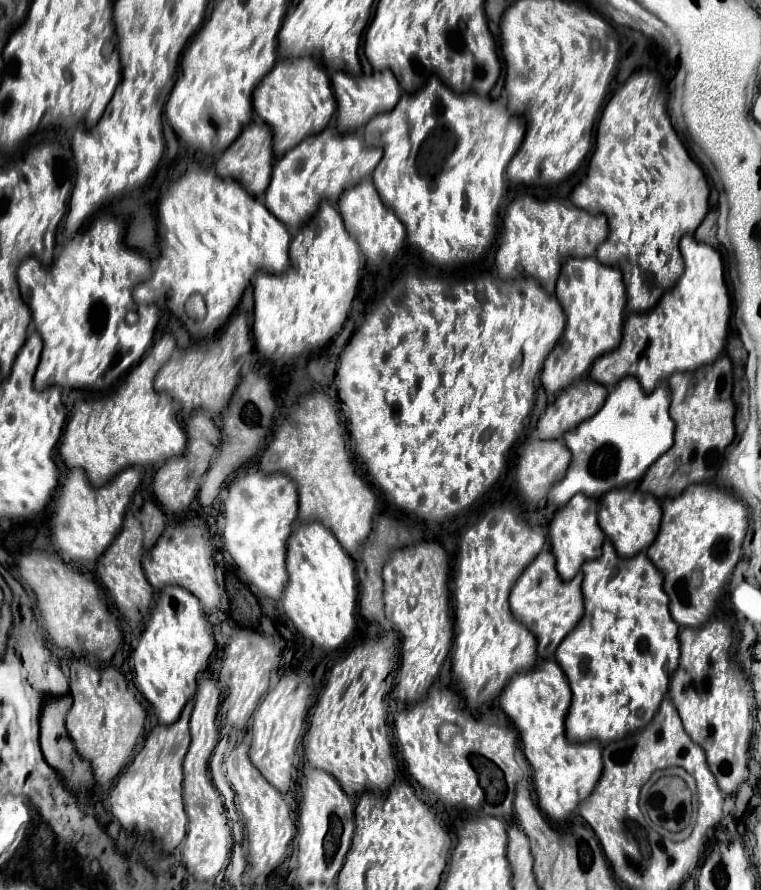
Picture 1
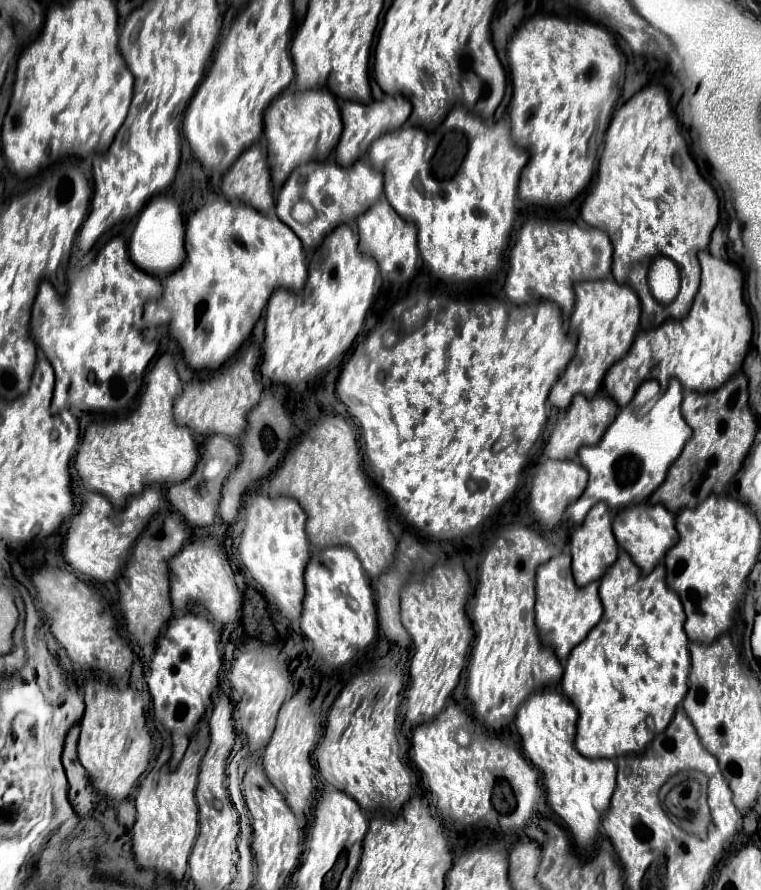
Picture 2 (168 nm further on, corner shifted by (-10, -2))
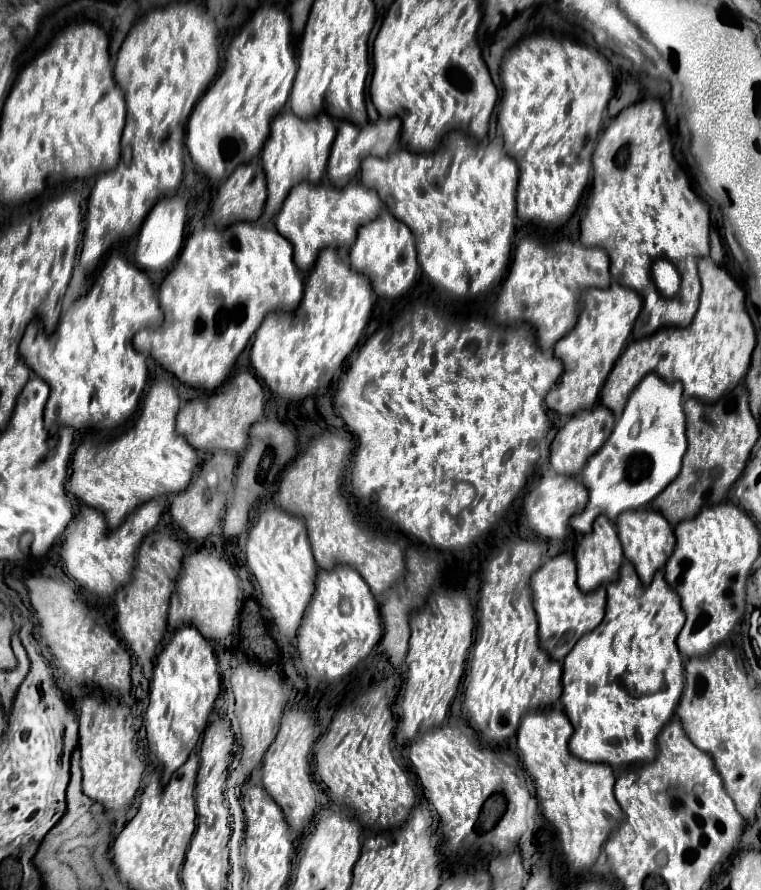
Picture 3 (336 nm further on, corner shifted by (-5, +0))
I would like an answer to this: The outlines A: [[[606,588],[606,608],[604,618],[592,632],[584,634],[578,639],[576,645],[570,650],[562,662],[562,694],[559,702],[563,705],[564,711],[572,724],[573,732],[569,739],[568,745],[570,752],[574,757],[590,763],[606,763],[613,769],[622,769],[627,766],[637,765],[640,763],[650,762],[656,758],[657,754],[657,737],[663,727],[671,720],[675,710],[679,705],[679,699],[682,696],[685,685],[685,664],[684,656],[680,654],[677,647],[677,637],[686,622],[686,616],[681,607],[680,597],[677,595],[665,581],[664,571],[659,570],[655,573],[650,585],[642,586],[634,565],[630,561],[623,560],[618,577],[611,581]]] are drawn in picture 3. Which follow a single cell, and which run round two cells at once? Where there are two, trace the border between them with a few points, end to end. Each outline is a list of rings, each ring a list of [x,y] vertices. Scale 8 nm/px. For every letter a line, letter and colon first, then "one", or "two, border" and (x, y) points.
A: one

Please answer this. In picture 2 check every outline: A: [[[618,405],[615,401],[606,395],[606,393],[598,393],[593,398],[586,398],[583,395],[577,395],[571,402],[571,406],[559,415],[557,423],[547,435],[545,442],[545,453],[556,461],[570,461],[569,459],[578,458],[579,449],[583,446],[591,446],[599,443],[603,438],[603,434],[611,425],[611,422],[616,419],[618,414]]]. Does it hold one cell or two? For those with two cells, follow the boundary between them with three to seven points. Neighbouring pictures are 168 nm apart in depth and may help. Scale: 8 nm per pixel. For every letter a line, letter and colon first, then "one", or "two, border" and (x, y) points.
A: one

